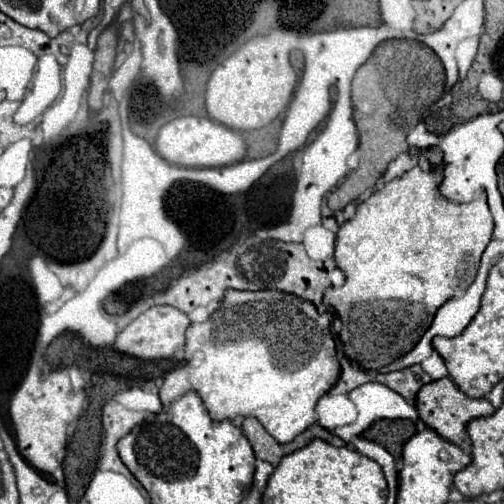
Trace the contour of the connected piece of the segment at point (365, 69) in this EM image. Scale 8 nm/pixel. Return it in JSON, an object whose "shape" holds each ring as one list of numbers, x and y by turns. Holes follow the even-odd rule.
{"shape":[[387,40,379,44,371,60,365,62,353,80,353,116,359,128,361,162,337,190,337,196,347,194,353,202,365,188,375,186,377,178,383,176,387,164,401,152,407,152,405,142,409,126,413,128,425,106,437,102,445,90,445,68,439,56,417,40],[357,174,357,176,355,176]]}

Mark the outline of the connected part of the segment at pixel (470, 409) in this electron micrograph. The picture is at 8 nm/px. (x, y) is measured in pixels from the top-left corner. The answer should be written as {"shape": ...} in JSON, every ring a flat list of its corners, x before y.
{"shape":[[441,378,441,380,435,380,431,384,425,384,419,394,417,394,417,412,419,412,419,418,429,426,433,428,437,434,441,434,445,440,457,444,459,448,463,450,471,450,471,438,467,436,467,424,473,420,473,418,481,418,481,416,491,416,495,412,495,408,491,406,491,402,487,398,469,398,465,396,451,378]]}

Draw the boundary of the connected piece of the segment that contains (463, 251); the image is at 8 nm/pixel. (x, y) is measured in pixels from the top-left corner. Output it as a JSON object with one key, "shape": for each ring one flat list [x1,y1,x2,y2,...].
{"shape":[[413,166,401,178,387,182,381,190,361,202,355,218,345,222,337,232,335,262,345,272,345,284,327,288,323,304,331,306,343,322,341,342,345,356,367,370,379,370,391,364,417,344,417,334,421,338,435,312,455,296,455,288,467,288,475,280,481,254,491,240,493,218,487,208,487,196,475,198,469,204,449,202,439,194,441,178,443,174,439,168,423,172,419,166]]}

